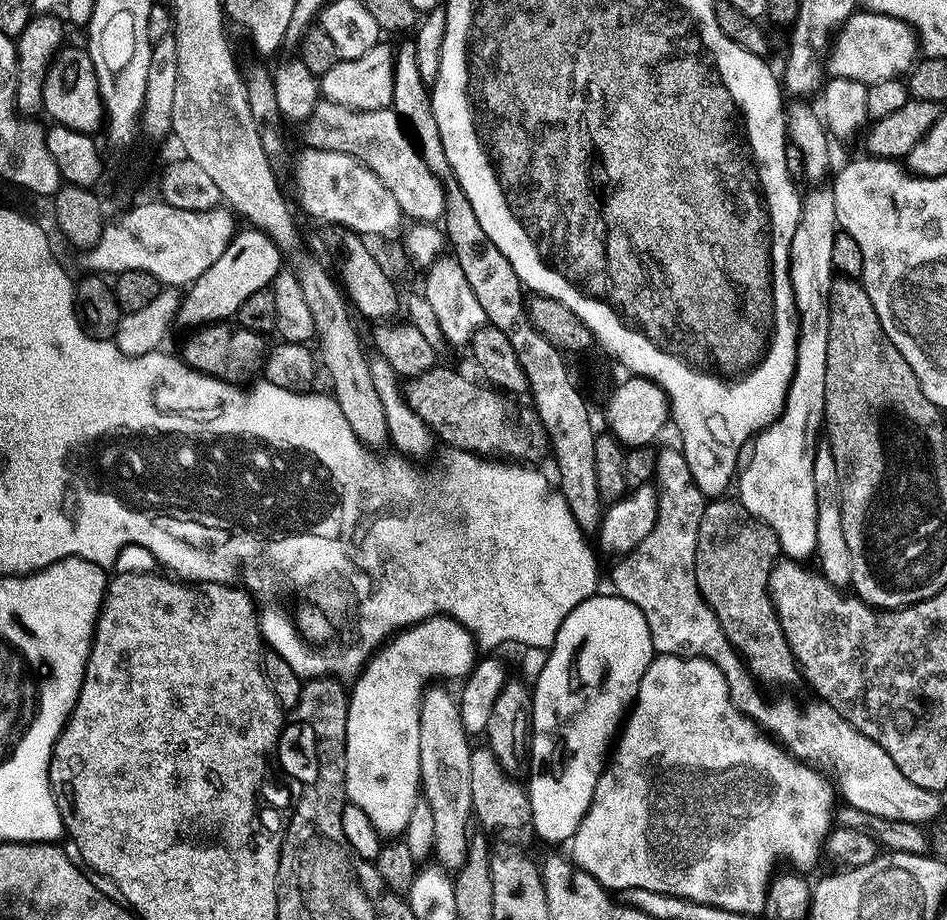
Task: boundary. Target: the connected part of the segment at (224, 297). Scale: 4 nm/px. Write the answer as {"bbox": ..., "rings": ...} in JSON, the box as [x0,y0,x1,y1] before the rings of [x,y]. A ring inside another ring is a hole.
{"bbox":[177,228,284,330],"rings":[[[255,228],[241,229],[230,243],[224,256],[191,285],[180,305],[177,323],[190,330],[198,330],[210,325],[219,325],[235,319],[238,310],[247,298],[258,292],[267,291],[283,271],[284,254],[276,243],[263,231]]]}

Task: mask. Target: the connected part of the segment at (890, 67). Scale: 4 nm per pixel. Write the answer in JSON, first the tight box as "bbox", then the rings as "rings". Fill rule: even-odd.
{"bbox":[826,10,922,86],"rings":[[[860,10],[840,29],[831,45],[831,52],[832,57],[829,60],[827,57],[826,68],[833,77],[850,78],[854,82],[871,86],[907,77],[916,68],[922,47],[917,33],[904,22],[894,17]]]}

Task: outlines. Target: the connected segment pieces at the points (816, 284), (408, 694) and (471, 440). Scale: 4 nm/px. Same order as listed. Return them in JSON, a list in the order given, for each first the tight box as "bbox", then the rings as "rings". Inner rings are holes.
[{"bbox":[734,186,838,562],"rings":[[[824,186],[817,187],[816,190],[817,192],[812,192],[809,196],[805,195],[803,197],[798,234],[794,234],[794,242],[792,243],[792,289],[796,291],[797,313],[802,317],[800,320],[800,346],[796,350],[796,377],[792,379],[792,385],[788,391],[788,402],[784,405],[784,413],[780,415],[770,427],[764,429],[760,435],[752,437],[752,439],[744,445],[744,449],[740,451],[738,479],[734,484],[734,488],[740,491],[738,503],[741,504],[750,515],[761,520],[766,526],[770,526],[770,530],[774,530],[774,534],[780,540],[780,551],[787,559],[801,562],[808,562],[808,559],[811,561],[816,555],[816,547],[818,546],[818,494],[814,486],[814,458],[816,457],[818,447],[818,441],[816,441],[816,439],[818,439],[819,436],[821,439],[822,433],[826,428],[824,423],[824,415],[826,414],[826,358],[828,357],[828,343],[830,342],[830,301],[832,298],[832,281],[834,279],[834,242],[838,235],[838,225],[835,214],[835,194],[832,190]]]},{"bbox":[346,616,478,838],"rings":[[[434,616],[429,620],[422,621],[415,628],[399,633],[395,638],[389,639],[387,643],[376,653],[368,665],[365,666],[364,672],[360,679],[356,681],[350,692],[348,701],[348,749],[346,750],[346,790],[348,791],[348,802],[354,806],[358,806],[358,810],[362,810],[366,814],[366,818],[370,818],[370,822],[374,822],[374,826],[380,831],[381,837],[384,838],[400,838],[405,835],[407,828],[410,826],[410,818],[413,817],[414,806],[422,798],[422,785],[420,783],[420,771],[422,770],[422,742],[420,741],[420,701],[422,693],[429,685],[428,680],[432,680],[435,676],[441,676],[444,680],[463,681],[472,673],[473,668],[478,663],[478,645],[476,637],[472,635],[457,623],[456,620],[448,616]]]},{"bbox":[405,366,550,464],"rings":[[[437,366],[428,373],[411,379],[405,385],[405,400],[408,405],[415,410],[419,417],[433,435],[448,444],[451,449],[473,452],[476,455],[487,458],[500,457],[516,462],[526,464],[539,464],[546,454],[550,452],[550,441],[547,432],[539,425],[534,424],[529,432],[523,432],[522,429],[512,426],[512,420],[508,416],[508,406],[499,391],[485,385],[478,385],[466,377],[458,374],[450,368]]]}]

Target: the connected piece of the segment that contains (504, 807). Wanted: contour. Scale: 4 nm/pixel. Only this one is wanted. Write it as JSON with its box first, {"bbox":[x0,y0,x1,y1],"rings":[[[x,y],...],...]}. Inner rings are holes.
{"bbox":[470,746,534,849],"rings":[[[487,746],[477,747],[472,753],[470,762],[470,794],[472,795],[472,811],[477,825],[481,824],[483,831],[492,834],[495,830],[500,835],[501,845],[527,849],[528,843],[534,840],[532,829],[532,800],[528,797],[527,787],[510,775],[494,758],[491,748]]]}

